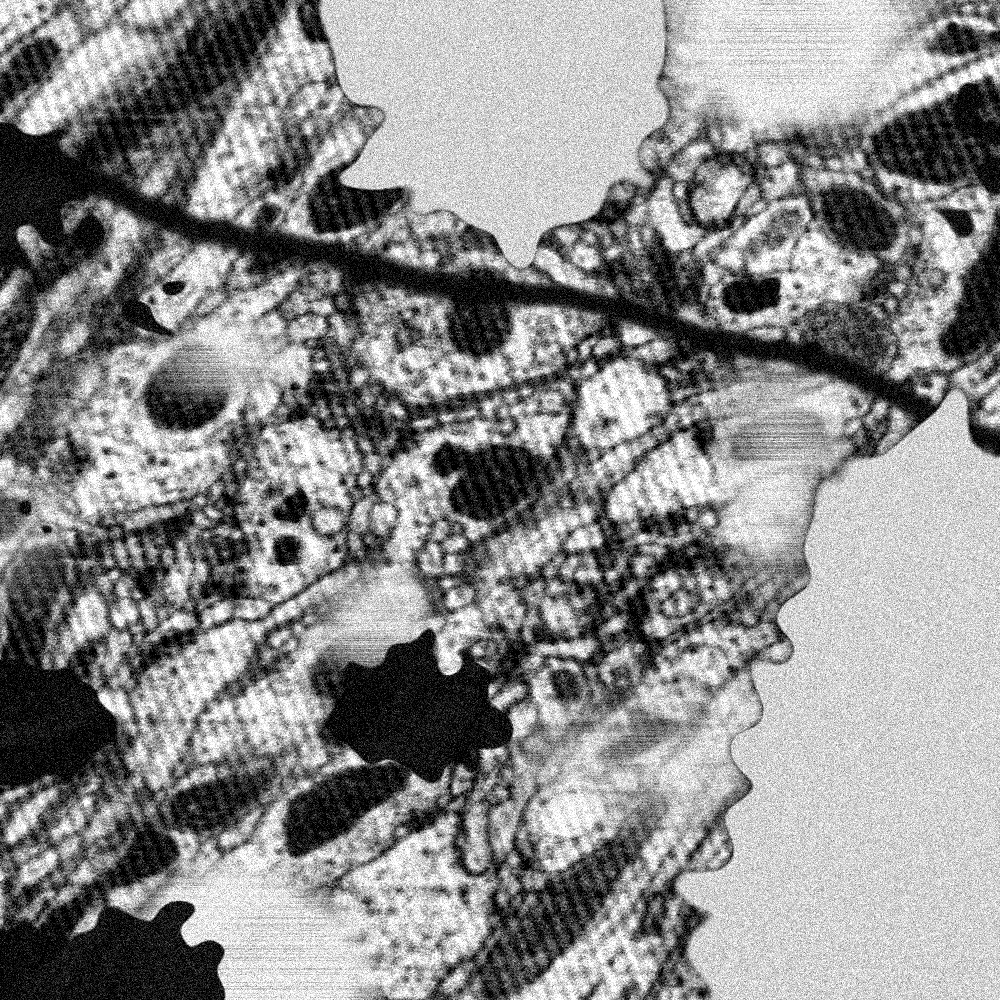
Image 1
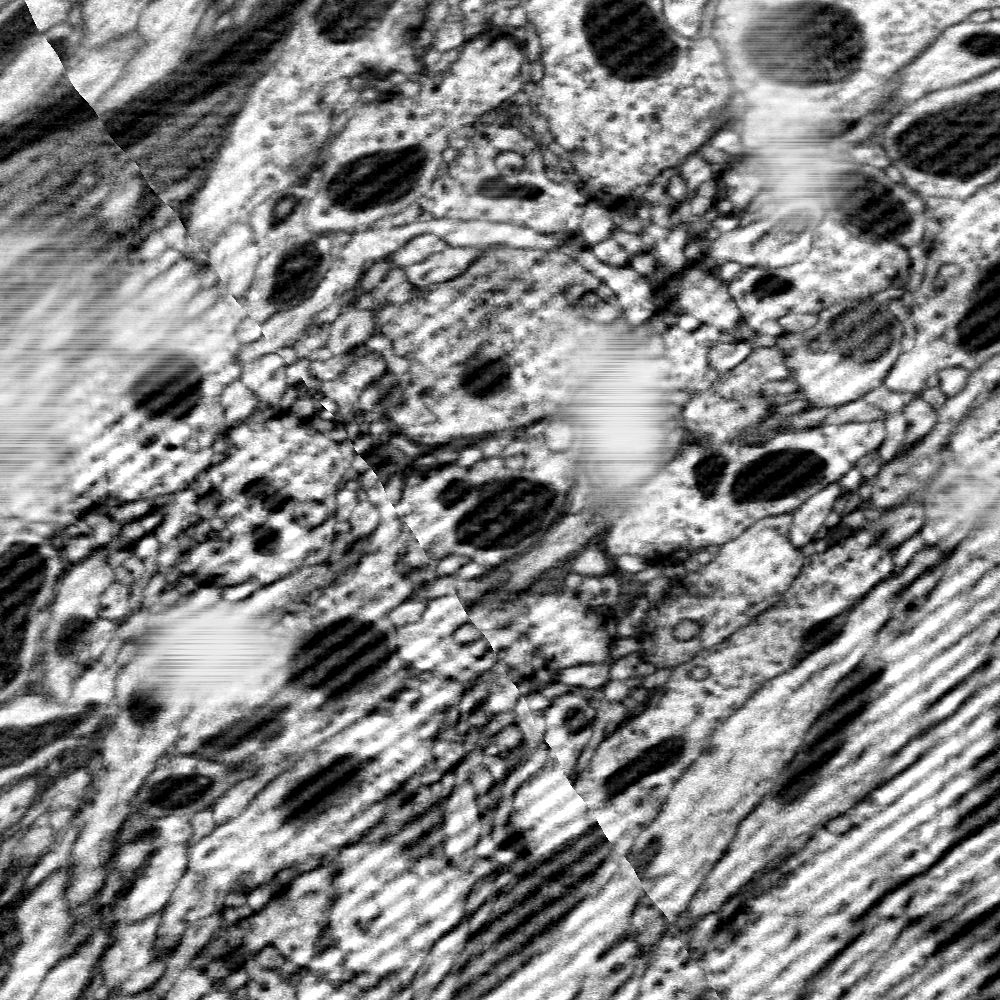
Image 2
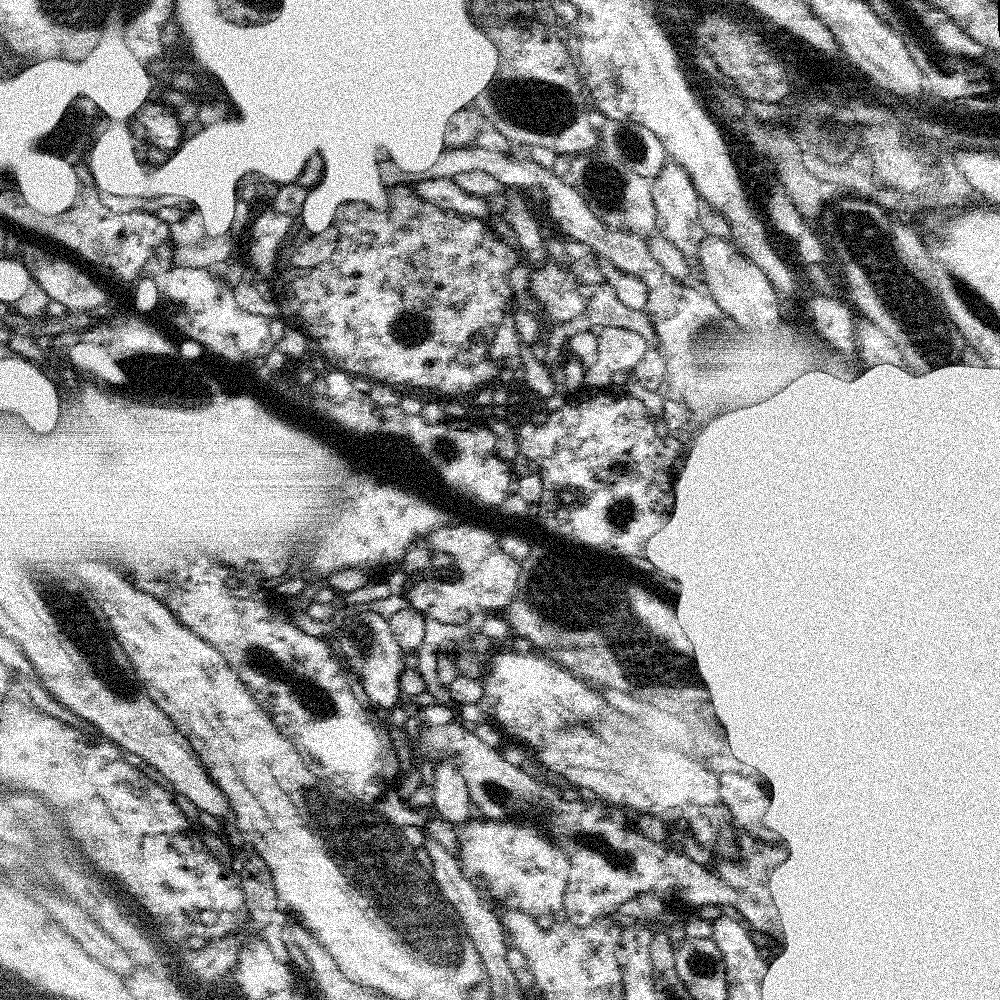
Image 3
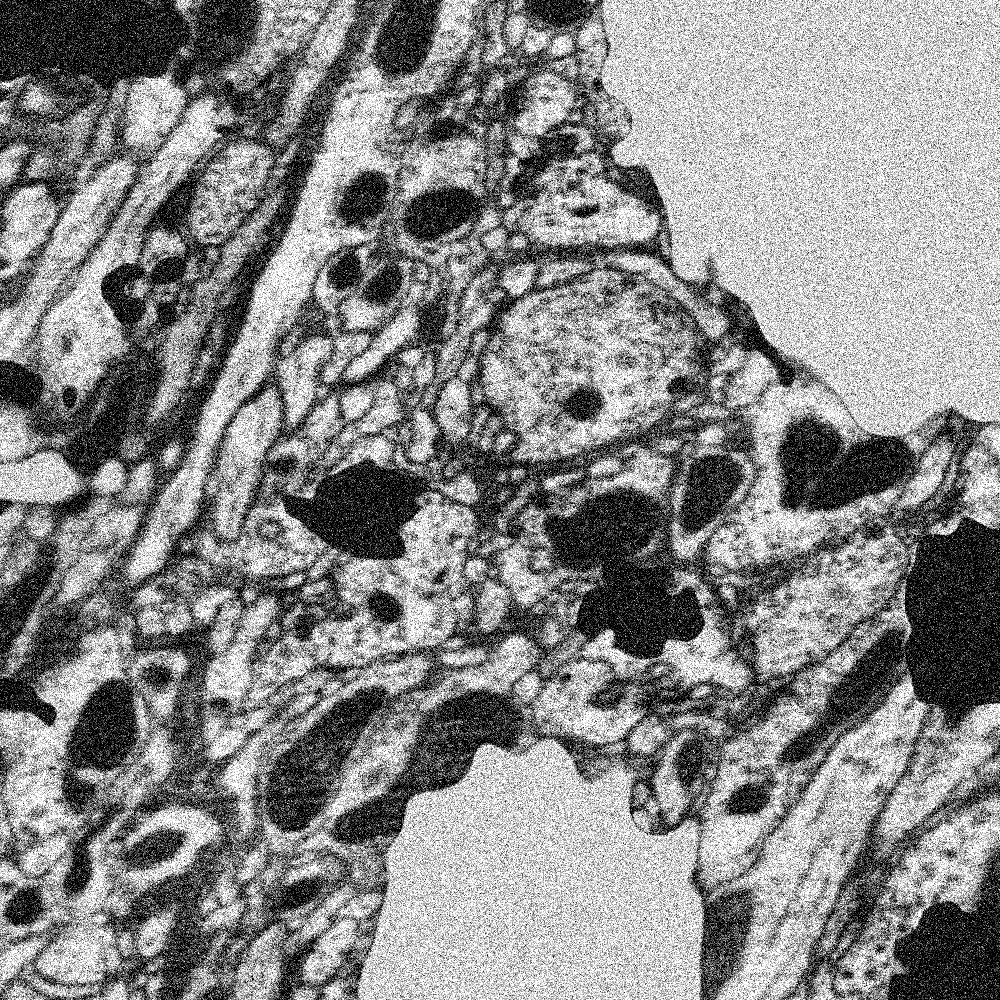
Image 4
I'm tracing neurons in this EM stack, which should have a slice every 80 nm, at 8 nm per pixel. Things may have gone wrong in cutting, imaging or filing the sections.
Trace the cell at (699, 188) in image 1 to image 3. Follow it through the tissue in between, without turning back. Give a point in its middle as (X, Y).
(163, 129)

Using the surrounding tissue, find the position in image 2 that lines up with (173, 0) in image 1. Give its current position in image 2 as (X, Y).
(191, 2)

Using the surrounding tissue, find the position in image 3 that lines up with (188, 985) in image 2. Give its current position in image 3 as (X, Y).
(723, 927)

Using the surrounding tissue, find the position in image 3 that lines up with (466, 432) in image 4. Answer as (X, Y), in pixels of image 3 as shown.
(527, 338)

